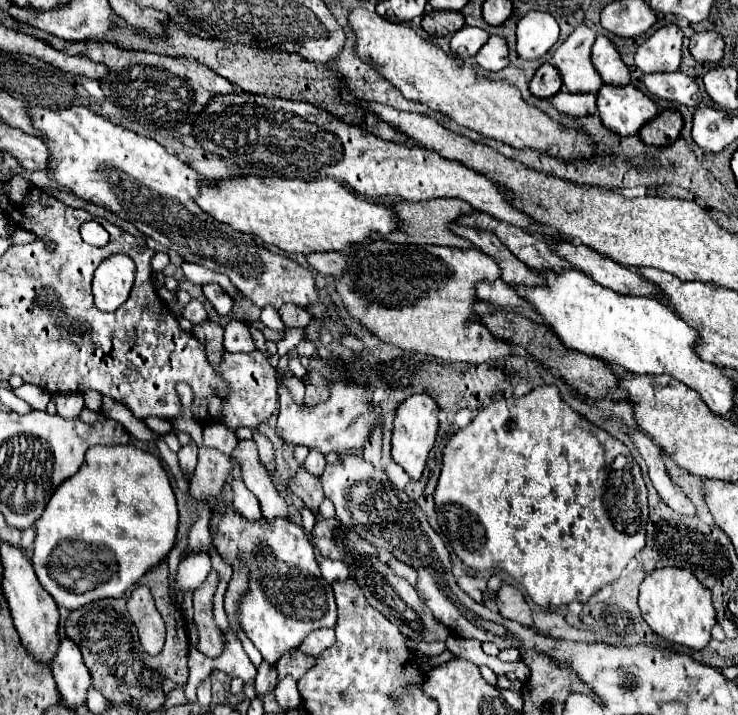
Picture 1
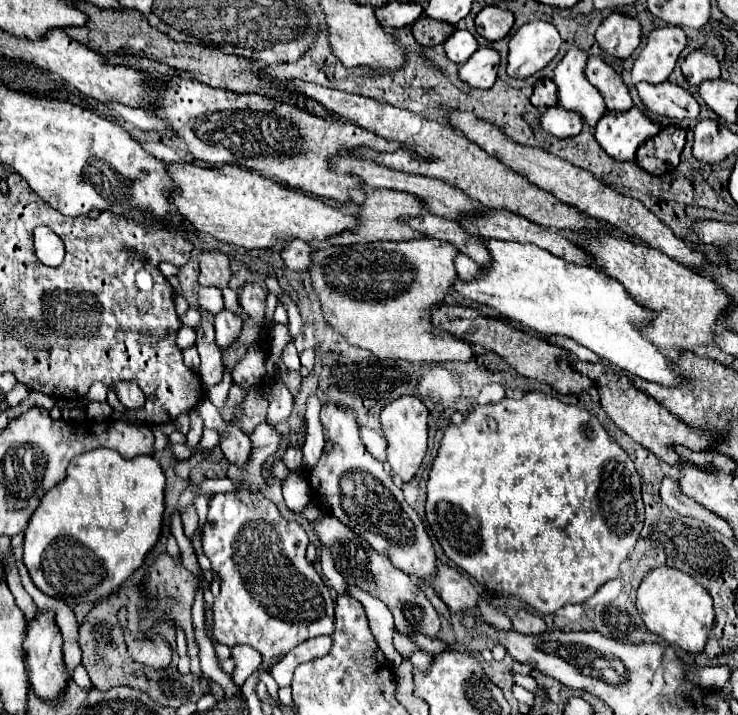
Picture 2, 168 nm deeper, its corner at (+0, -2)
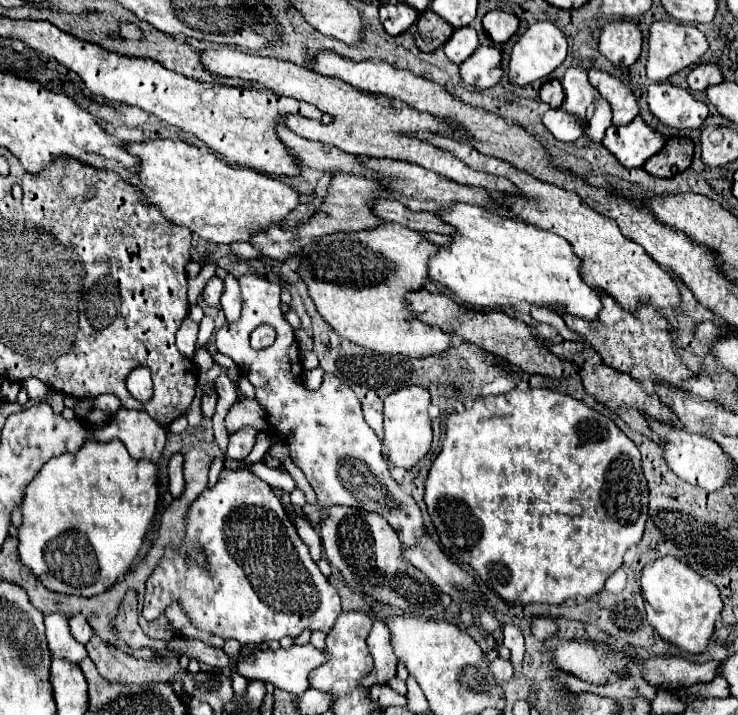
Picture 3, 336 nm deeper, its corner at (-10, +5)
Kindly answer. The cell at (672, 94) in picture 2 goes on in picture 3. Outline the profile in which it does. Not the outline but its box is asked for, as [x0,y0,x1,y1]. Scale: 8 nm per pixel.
[648,81,708,129]

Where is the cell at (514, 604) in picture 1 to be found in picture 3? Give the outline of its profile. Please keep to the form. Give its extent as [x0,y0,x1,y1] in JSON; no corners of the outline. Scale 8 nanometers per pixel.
[532,617,556,639]

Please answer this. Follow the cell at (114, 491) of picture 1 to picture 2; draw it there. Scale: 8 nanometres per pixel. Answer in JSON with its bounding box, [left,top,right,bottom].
[24,448,164,606]

